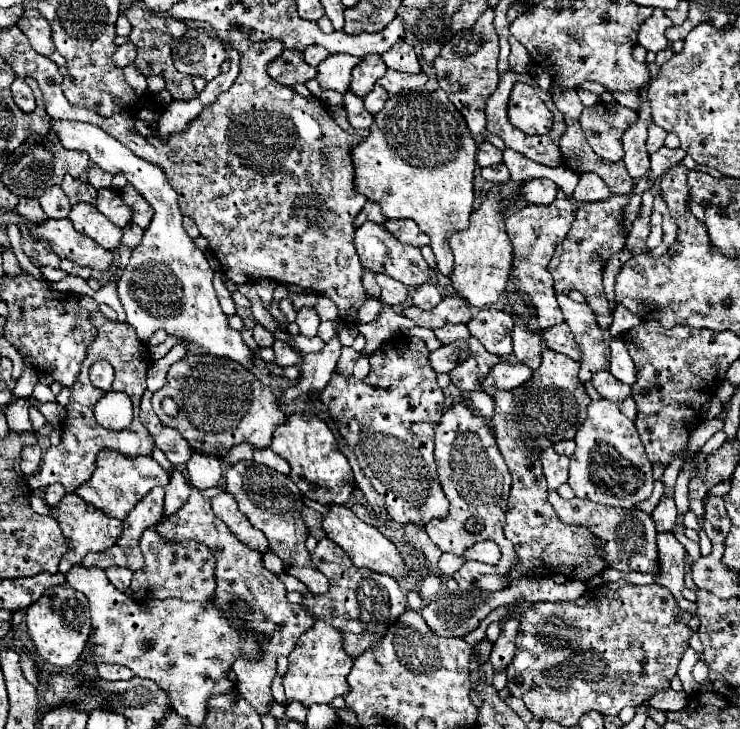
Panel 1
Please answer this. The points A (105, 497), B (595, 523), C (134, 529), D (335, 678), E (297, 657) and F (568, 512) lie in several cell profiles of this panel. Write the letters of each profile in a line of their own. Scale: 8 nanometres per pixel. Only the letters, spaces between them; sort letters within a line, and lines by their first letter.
A
B F
C
D E

